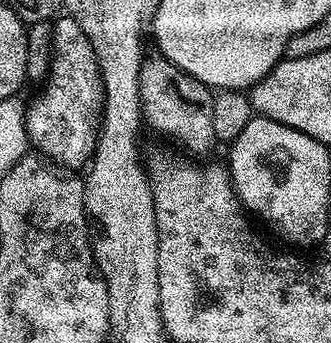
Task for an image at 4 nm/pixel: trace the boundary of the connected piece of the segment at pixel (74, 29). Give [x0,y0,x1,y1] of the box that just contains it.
[26,16,104,167]

